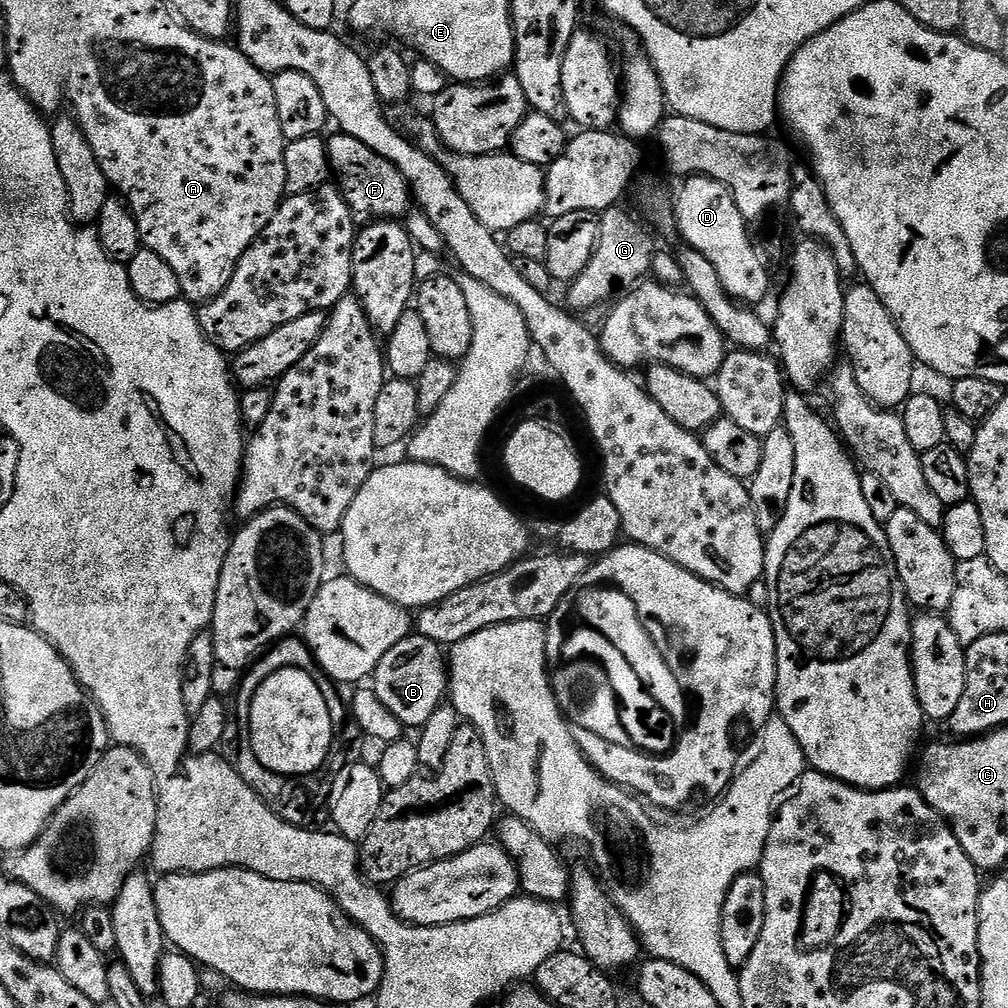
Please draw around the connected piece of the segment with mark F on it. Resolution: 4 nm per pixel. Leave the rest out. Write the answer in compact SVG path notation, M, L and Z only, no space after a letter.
M337 131L335 135L329 135L326 140L328 167L357 225L371 224L374 220L400 220L407 217L413 211L414 201L412 188L406 182L402 170L398 170L394 162L382 158L382 154L374 154L366 142L358 142L358 138L350 138L342 131Z

